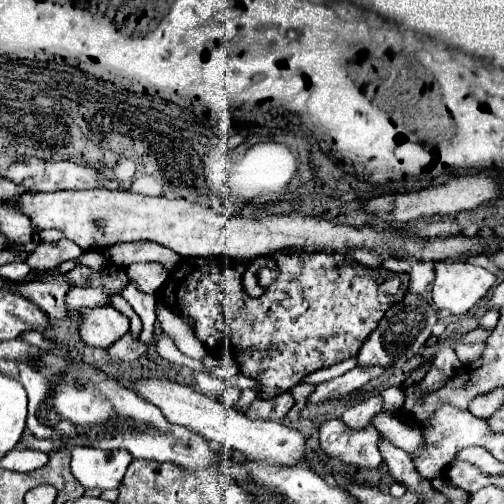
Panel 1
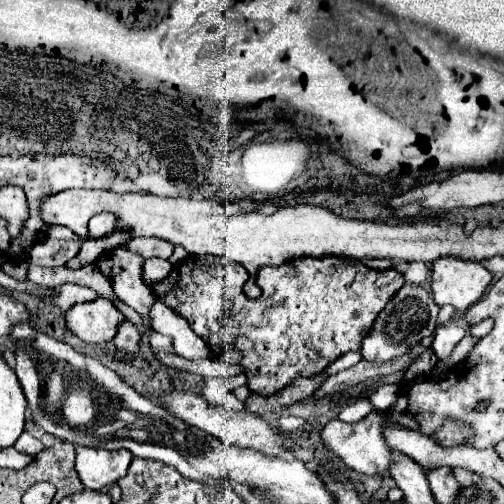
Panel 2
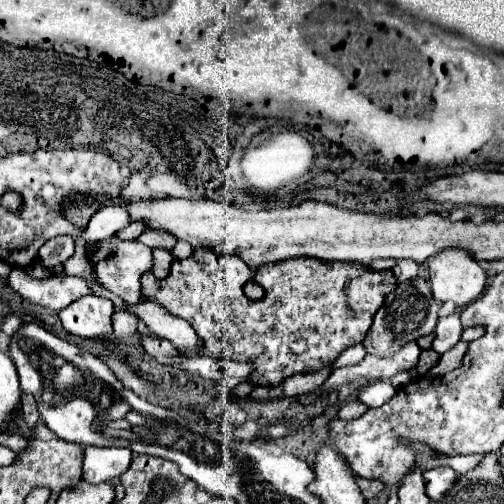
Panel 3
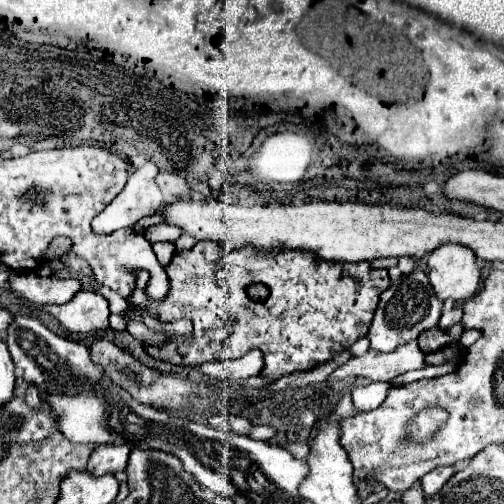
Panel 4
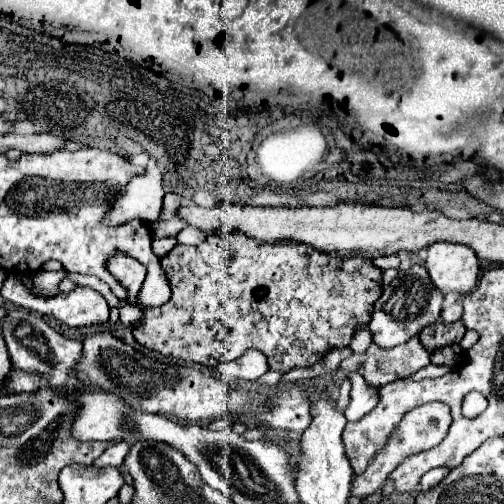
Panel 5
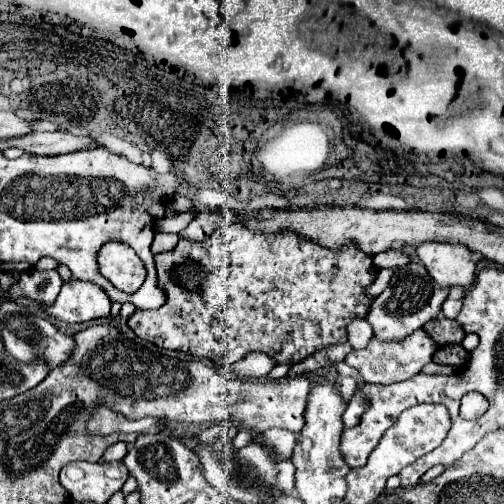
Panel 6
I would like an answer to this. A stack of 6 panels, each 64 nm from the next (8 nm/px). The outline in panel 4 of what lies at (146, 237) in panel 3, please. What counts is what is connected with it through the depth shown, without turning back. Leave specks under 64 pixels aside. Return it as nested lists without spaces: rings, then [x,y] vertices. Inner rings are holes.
[[[170,224],[150,226],[150,228],[144,232],[144,236],[148,236],[150,242],[174,242],[180,234],[182,234],[182,228],[170,226]]]

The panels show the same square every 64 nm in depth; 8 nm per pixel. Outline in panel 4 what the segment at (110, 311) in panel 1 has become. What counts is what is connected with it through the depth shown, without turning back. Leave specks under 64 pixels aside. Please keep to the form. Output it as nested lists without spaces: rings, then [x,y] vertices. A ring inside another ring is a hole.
[[[9,285],[6,290],[21,303],[28,304],[30,308],[44,310],[44,312],[52,314],[70,332],[86,334],[86,332],[106,330],[108,328],[108,316],[110,316],[108,302],[106,302],[106,298],[102,298],[100,294],[96,294],[92,290],[80,290],[80,292],[74,294],[74,298],[70,302],[60,304],[60,306],[58,304],[34,304],[34,302],[28,302],[20,294],[13,291]]]

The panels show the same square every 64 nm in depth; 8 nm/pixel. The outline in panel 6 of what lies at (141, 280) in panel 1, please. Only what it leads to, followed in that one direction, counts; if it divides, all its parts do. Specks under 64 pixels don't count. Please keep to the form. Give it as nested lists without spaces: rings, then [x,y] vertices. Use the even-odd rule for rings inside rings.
[[[156,232],[154,236],[154,242],[152,242],[152,252],[158,254],[158,252],[166,252],[166,250],[172,250],[176,244],[178,244],[178,234],[166,234],[166,232]]]

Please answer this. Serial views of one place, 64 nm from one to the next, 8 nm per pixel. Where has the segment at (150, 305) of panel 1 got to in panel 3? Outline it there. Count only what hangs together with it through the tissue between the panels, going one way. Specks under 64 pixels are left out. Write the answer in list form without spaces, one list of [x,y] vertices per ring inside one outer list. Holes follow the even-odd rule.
[[[114,234],[110,240],[98,240],[98,242],[88,240],[84,244],[84,250],[92,252],[92,254],[88,254],[88,260],[94,266],[96,280],[106,290],[118,294],[128,304],[138,304],[140,302],[140,298],[142,298],[142,294],[140,294],[140,276],[146,270],[152,270],[152,250],[146,244],[142,244],[138,240],[122,240]]]

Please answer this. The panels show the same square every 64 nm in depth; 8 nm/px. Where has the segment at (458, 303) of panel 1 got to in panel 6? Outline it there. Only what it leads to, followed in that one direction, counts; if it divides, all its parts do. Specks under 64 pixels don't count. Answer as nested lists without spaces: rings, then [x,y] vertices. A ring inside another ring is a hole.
[[[422,242],[414,248],[428,274],[440,286],[472,286],[476,262],[472,260],[472,252],[466,246],[446,242]]]

